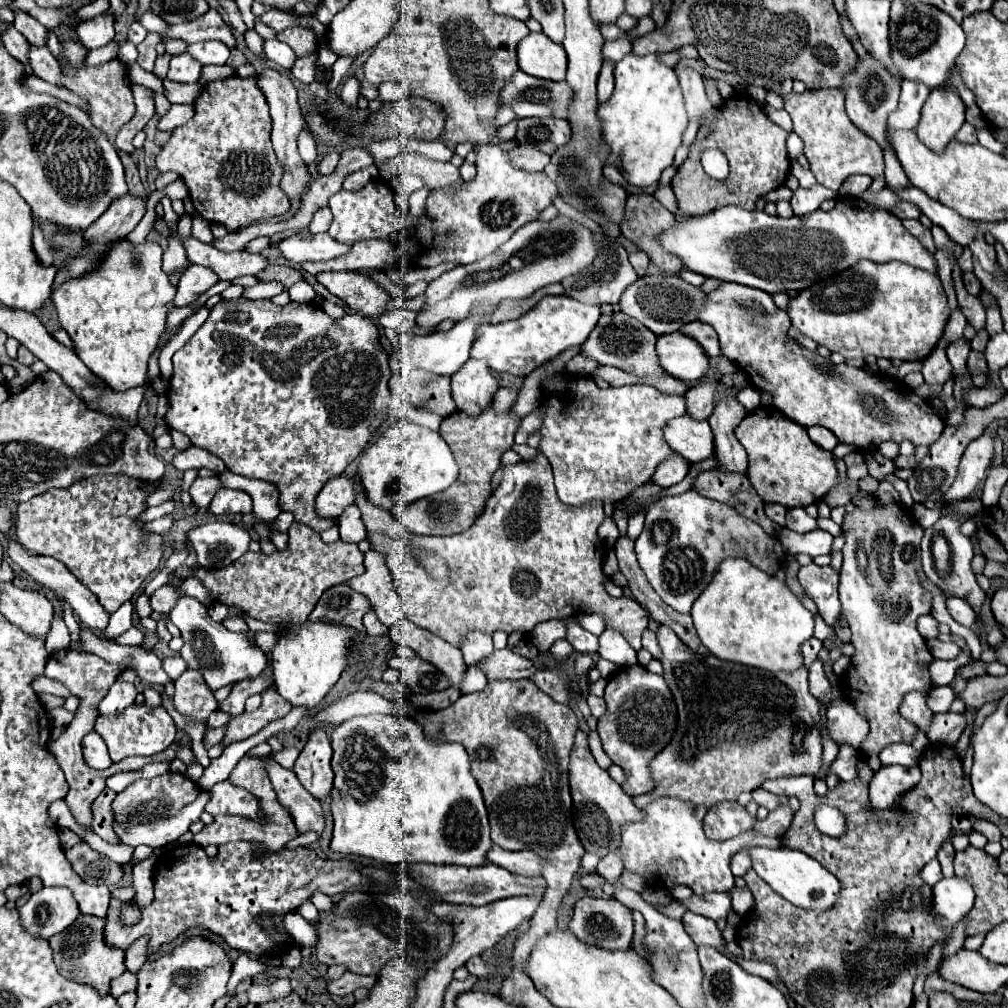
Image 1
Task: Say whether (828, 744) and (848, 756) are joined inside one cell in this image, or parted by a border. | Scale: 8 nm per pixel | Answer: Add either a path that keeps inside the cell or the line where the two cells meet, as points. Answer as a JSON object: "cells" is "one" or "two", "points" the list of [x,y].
{"cells":"two","points":[[825,777],[828,769],[836,760],[840,746]]}

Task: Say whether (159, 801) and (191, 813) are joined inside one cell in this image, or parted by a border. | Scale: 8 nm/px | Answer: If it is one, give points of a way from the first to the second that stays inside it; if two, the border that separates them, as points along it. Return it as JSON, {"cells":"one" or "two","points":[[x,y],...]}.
{"cells":"two","points":[[131,829],[136,825],[148,824],[149,822],[173,817],[173,814],[179,813],[180,809],[196,800],[201,788]]}

